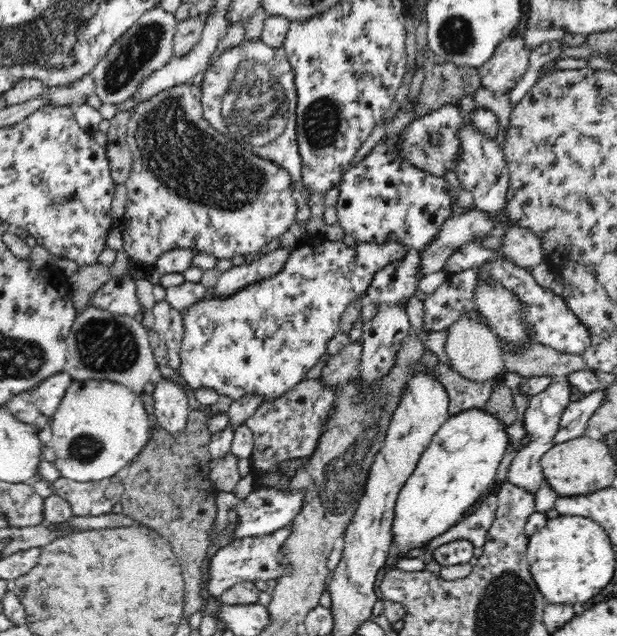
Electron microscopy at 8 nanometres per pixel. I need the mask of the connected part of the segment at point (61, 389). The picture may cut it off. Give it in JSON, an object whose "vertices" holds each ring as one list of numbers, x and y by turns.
{"vertices":[[62,371,49,376,29,391,41,414,50,419,62,402,72,381,73,378]]}

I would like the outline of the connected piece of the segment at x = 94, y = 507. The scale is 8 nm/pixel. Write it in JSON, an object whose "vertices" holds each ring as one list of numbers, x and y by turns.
{"vertices":[[117,475,95,483,59,477,53,485,54,494,65,498,76,516,108,514,110,508,125,494,125,486]]}

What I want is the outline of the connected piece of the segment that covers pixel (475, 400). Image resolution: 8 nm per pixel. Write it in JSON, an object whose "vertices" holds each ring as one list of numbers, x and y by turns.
{"vertices":[[424,350,420,361,436,378,444,385,450,399,448,412,451,416,470,410,470,408,484,409,490,394,492,394,492,383,476,382,466,380,460,373,454,371,450,366,437,362,437,355,433,351]]}

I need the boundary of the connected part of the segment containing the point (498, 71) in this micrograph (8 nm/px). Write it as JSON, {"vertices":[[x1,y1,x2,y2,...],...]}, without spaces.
{"vertices":[[507,36,500,48,496,48,496,54,484,66,476,69,481,88,495,96,508,96,526,73,530,54,530,50,525,47,525,39]]}

